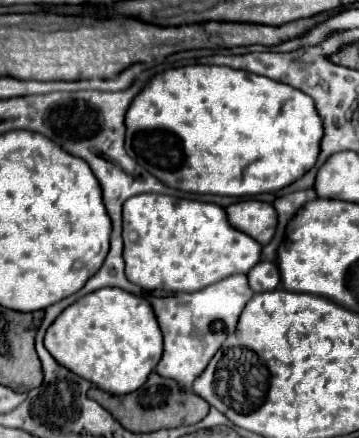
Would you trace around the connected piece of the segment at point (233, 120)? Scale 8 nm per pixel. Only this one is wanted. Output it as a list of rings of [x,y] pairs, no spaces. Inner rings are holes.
[[[201,64],[171,68],[151,78],[131,102],[125,116],[125,150],[163,184],[183,192],[219,196],[277,192],[299,180],[317,162],[321,116],[315,110],[313,100],[301,90],[259,74]]]

